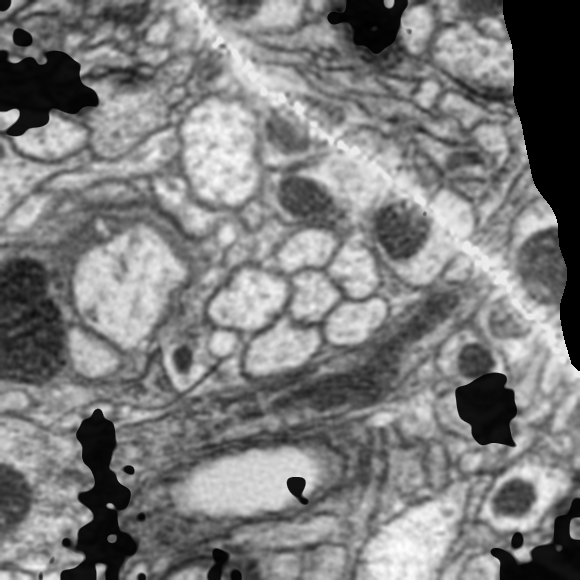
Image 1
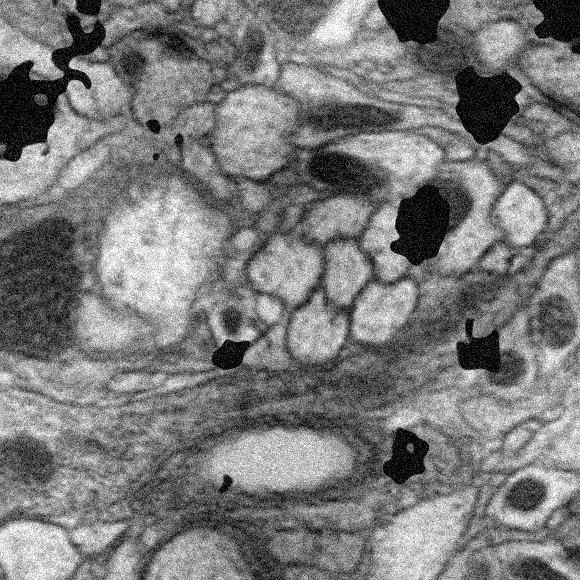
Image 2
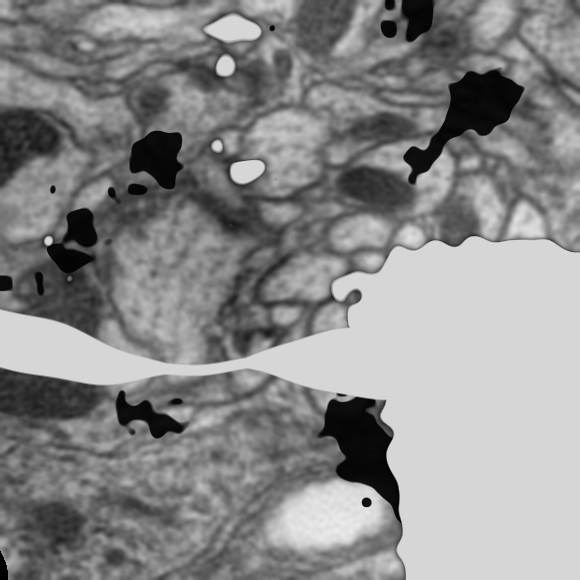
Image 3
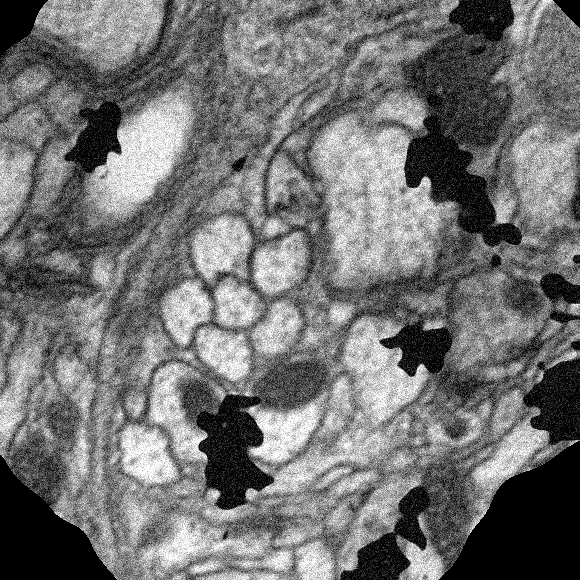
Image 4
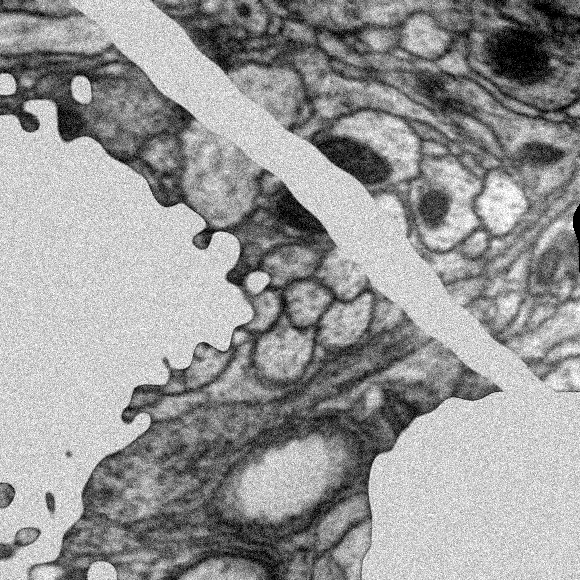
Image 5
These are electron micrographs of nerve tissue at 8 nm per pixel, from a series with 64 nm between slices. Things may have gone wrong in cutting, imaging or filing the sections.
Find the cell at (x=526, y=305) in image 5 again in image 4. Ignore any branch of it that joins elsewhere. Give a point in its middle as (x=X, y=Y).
(x=59, y=340)

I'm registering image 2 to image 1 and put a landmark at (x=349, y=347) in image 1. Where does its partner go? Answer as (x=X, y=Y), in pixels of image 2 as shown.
(x=369, y=345)

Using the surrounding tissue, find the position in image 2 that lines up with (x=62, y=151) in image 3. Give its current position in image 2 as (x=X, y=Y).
(x=60, y=116)

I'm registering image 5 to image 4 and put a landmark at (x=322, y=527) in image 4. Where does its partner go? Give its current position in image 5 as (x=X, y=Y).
(x=393, y=51)

